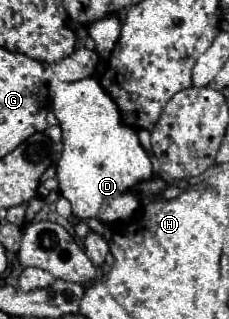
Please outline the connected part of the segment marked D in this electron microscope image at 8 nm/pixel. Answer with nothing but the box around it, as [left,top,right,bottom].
[52,77,152,223]

